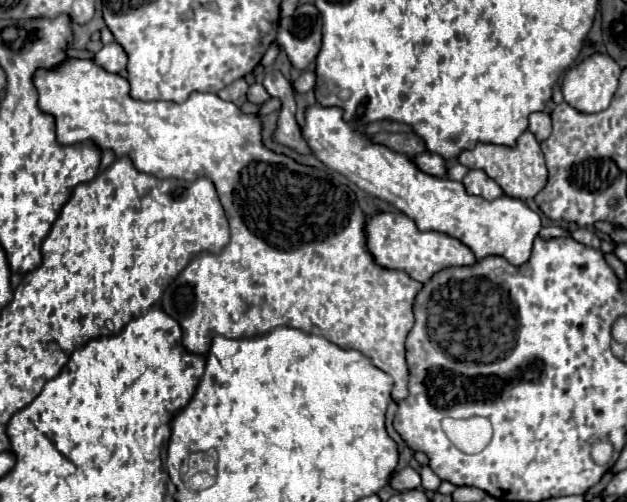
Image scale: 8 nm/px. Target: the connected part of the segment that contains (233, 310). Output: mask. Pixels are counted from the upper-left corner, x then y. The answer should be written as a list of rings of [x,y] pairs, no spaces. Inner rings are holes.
[[[67,58],[59,68],[53,68],[53,70],[39,70],[35,74],[35,86],[37,86],[39,96],[41,96],[41,110],[55,116],[57,140],[61,144],[79,144],[79,142],[85,142],[85,140],[95,140],[95,144],[101,150],[111,148],[117,156],[125,156],[125,154],[131,156],[131,160],[133,160],[135,168],[139,168],[139,172],[145,172],[145,174],[151,174],[151,176],[157,176],[157,178],[171,178],[173,176],[173,178],[191,182],[193,176],[195,176],[195,170],[199,170],[199,174],[207,176],[215,184],[219,200],[221,200],[221,204],[225,208],[225,214],[229,218],[229,224],[231,224],[231,242],[221,250],[221,254],[195,256],[195,260],[191,260],[189,266],[169,284],[169,288],[165,290],[163,300],[161,300],[163,310],[169,316],[175,316],[175,320],[179,320],[179,326],[183,328],[183,346],[189,352],[207,354],[209,346],[211,346],[211,340],[217,334],[227,336],[227,338],[251,338],[251,336],[267,334],[277,326],[291,326],[291,328],[299,328],[299,330],[305,330],[305,332],[311,332],[311,334],[325,336],[327,340],[331,340],[331,342],[335,342],[343,348],[361,350],[377,368],[381,368],[383,372],[387,372],[393,378],[395,386],[393,386],[391,398],[395,402],[401,402],[407,396],[409,376],[407,376],[407,364],[405,364],[405,338],[407,338],[409,330],[413,328],[413,300],[415,300],[417,292],[423,288],[423,284],[413,280],[403,270],[387,270],[387,268],[383,268],[375,262],[375,258],[367,250],[367,234],[365,234],[367,216],[363,214],[361,206],[357,204],[355,192],[349,186],[333,180],[325,170],[299,164],[289,156],[283,156],[283,154],[277,154],[277,152],[265,148],[263,142],[261,142],[261,130],[263,130],[261,118],[257,114],[241,112],[241,108],[237,104],[225,102],[217,94],[211,94],[211,92],[193,92],[181,104],[177,104],[177,102],[133,100],[129,96],[129,82],[123,76],[103,70],[93,60],[77,60],[77,58]]]

